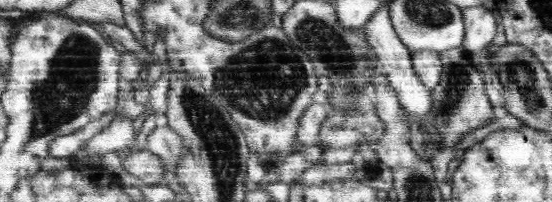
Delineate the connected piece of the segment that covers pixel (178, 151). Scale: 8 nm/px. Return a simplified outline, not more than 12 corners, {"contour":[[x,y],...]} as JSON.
{"contour":[[163,122],[146,139],[144,149],[158,155],[164,171],[174,171],[187,152],[184,139]]}

